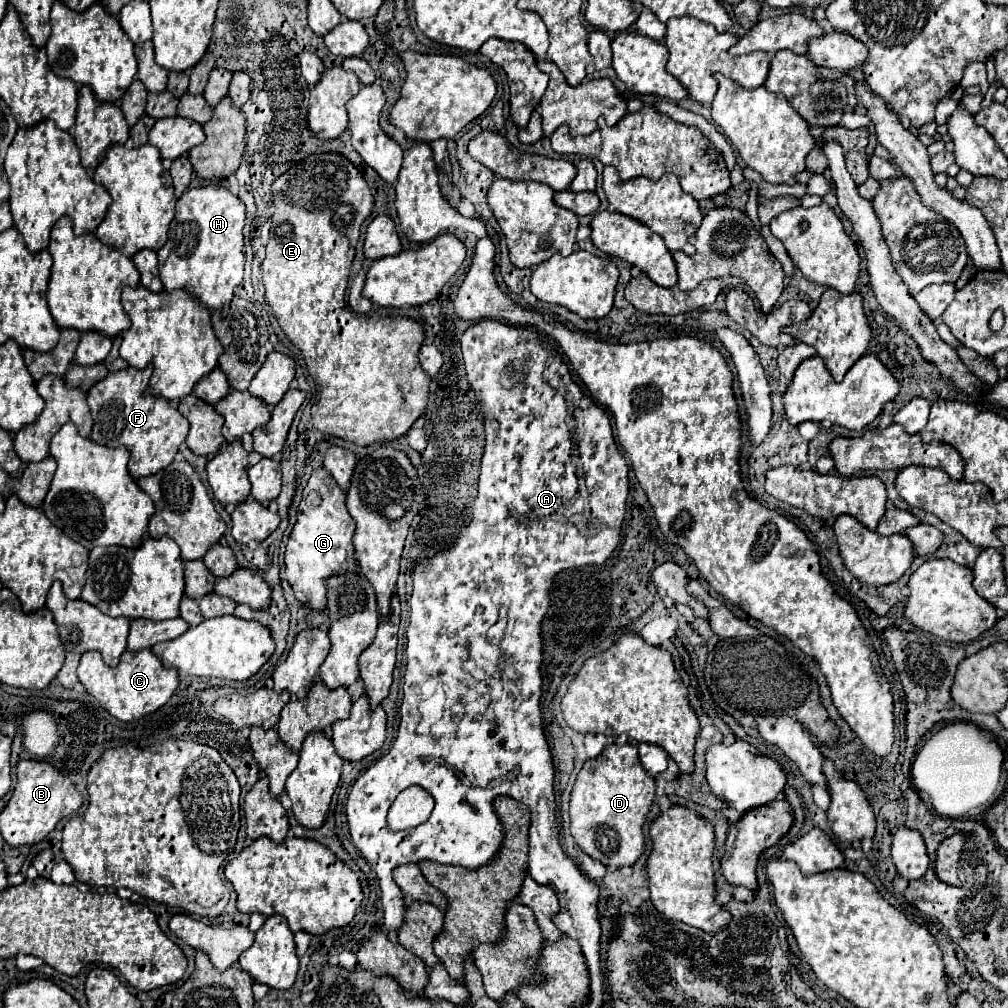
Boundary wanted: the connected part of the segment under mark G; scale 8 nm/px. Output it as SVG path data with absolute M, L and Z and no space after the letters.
M325 468L315 470L303 492L303 500L297 510L297 522L285 550L287 580L295 592L295 598L301 604L313 610L325 610L327 578L339 572L357 570L351 542L353 532L355 524L345 508L345 492L337 488L337 482L329 476Z

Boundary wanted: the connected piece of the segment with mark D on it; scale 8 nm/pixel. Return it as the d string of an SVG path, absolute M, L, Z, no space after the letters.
M611 744L603 750L603 754L595 760L587 760L581 768L575 788L571 792L571 834L581 850L585 850L593 860L603 862L607 868L623 868L633 866L639 856L645 852L645 836L643 836L643 824L647 820L647 814L651 810L651 804L655 800L655 780L645 772L645 768L639 762L639 752L635 744Z

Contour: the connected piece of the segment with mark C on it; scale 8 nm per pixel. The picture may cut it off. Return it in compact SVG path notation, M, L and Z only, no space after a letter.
M151 650L141 652L123 652L119 666L109 668L99 652L85 652L81 658L81 664L77 668L77 676L85 690L99 700L99 704L115 718L123 722L139 720L161 706L169 702L169 698L175 694L179 680L177 670L163 668L161 660Z

